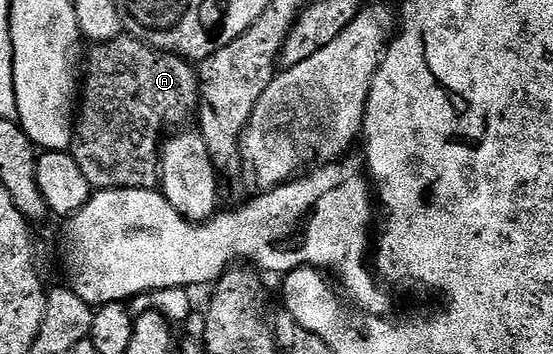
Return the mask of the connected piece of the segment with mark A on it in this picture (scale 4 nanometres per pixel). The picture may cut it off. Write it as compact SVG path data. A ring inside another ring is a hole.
M120 33L108 43L96 43L85 59L85 82L75 116L75 136L69 148L72 157L81 165L81 173L89 177L92 188L100 191L113 189L145 189L159 187L159 131L170 132L184 126L187 118L199 110L199 72L188 60L169 51L159 51Z

